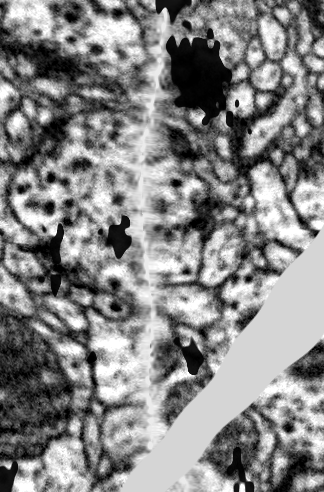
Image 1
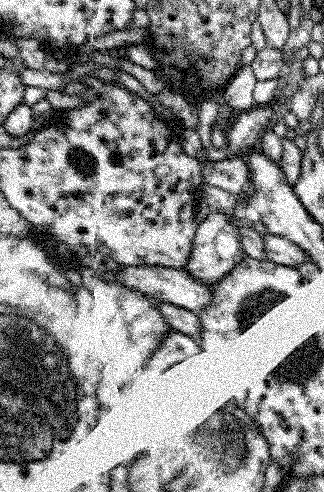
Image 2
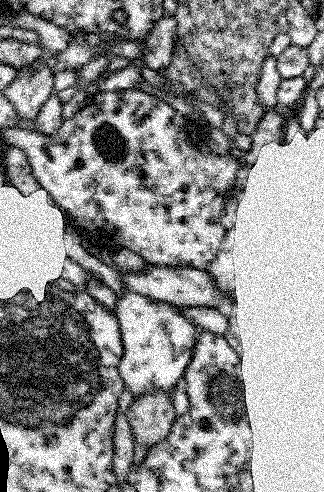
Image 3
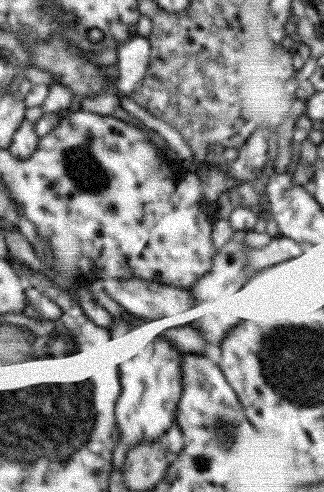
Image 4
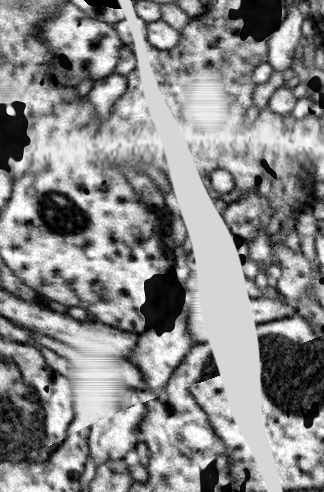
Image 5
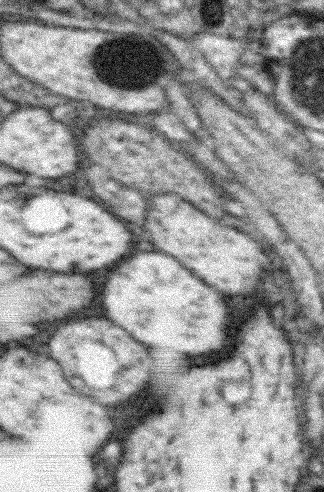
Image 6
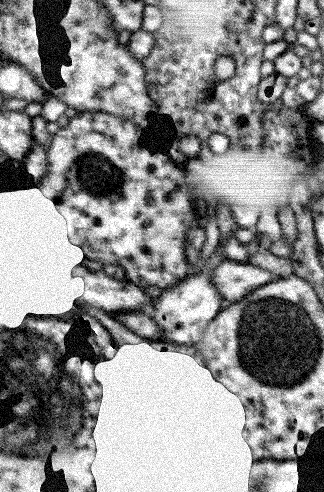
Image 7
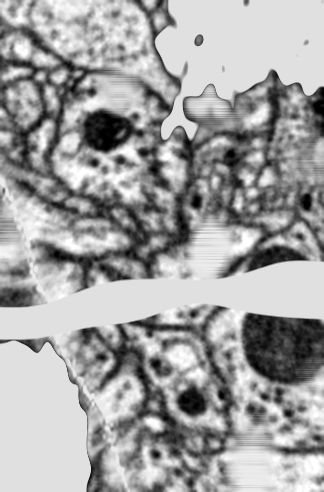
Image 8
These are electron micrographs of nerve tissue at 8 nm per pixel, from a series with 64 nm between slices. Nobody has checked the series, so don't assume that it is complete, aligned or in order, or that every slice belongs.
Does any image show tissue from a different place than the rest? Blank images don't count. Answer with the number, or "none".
6

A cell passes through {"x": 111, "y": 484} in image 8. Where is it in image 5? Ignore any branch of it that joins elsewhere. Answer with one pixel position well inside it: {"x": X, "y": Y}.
{"x": 111, "y": 484}

